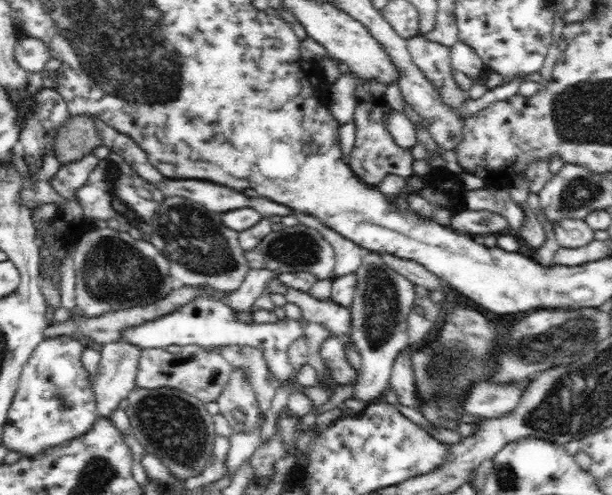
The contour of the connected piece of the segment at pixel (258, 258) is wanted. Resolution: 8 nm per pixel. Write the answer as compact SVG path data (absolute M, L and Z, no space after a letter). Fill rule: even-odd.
M284 227L281 231L271 231L255 247L255 250L245 252L245 258L251 269L275 269L278 273L307 272L319 280L331 278L336 264L333 247L327 242L321 232L311 227Z

